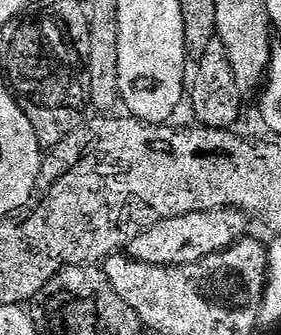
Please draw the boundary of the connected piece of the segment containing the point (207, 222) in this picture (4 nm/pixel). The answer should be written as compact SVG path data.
M237 207L224 209L208 209L200 213L184 213L184 217L168 217L168 221L160 221L160 225L152 225L140 237L136 237L128 246L128 254L135 263L160 265L161 267L179 267L192 265L212 253L220 253L228 249L247 234L246 212Z

